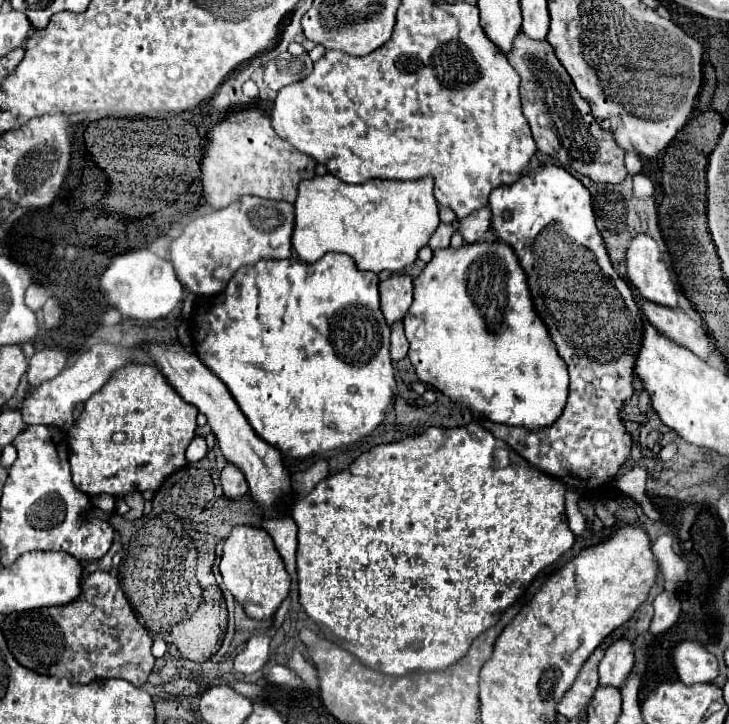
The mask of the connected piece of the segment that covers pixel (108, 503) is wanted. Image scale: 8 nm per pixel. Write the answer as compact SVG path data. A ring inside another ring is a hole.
M101 494L91 499L95 508L102 510L105 513L110 513L115 507L115 497L109 494Z

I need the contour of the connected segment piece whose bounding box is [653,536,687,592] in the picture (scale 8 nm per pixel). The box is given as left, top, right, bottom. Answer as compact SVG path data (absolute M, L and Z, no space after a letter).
M659 536L653 542L653 554L659 560L661 574L665 578L665 590L675 590L679 582L685 580L685 562L671 550L671 536Z

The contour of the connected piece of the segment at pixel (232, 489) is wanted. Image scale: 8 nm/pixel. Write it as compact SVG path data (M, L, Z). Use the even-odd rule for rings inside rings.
M227 464L221 470L221 484L223 484L223 492L227 498L239 498L239 496L247 494L247 490L249 490L243 472L235 464Z

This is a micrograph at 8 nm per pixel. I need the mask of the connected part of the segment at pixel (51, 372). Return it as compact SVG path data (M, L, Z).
M51 348L37 350L33 354L33 358L29 360L29 370L27 370L29 390L37 388L45 380L55 378L65 368L65 360L67 360L67 356L59 348L53 348L53 350Z

